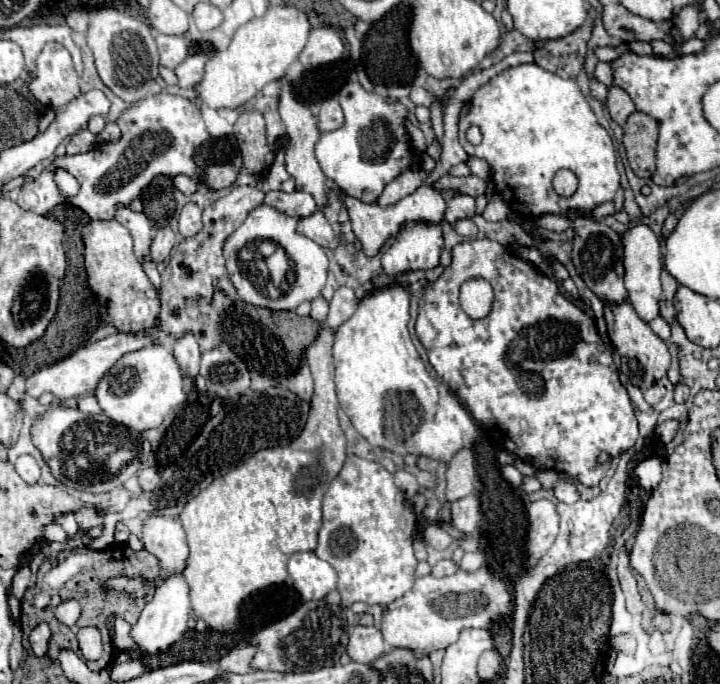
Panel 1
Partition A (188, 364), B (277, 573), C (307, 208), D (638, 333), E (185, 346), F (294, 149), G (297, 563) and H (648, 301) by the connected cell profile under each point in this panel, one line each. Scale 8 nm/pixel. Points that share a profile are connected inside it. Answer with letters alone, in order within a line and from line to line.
A E
B
C
D
F
G
H

